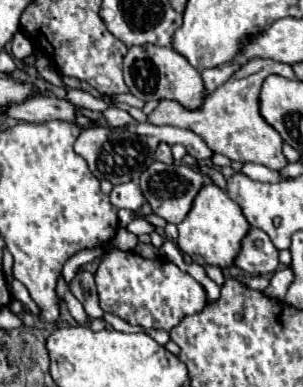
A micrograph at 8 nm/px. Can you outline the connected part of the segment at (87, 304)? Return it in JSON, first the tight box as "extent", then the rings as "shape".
{"extent":[70,272,104,320],"shape":[[[78,272],[76,278],[70,282],[70,292],[82,302],[86,314],[94,320],[100,318],[104,314],[104,310],[100,308],[98,302],[98,292],[96,292],[96,284],[94,284],[94,276],[88,272]]]}

